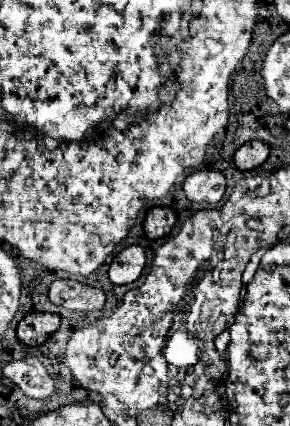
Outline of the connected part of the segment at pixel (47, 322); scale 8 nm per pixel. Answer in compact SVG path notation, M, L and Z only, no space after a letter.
M31 312L19 322L17 336L27 346L41 346L59 328L59 322L61 322L59 314Z

